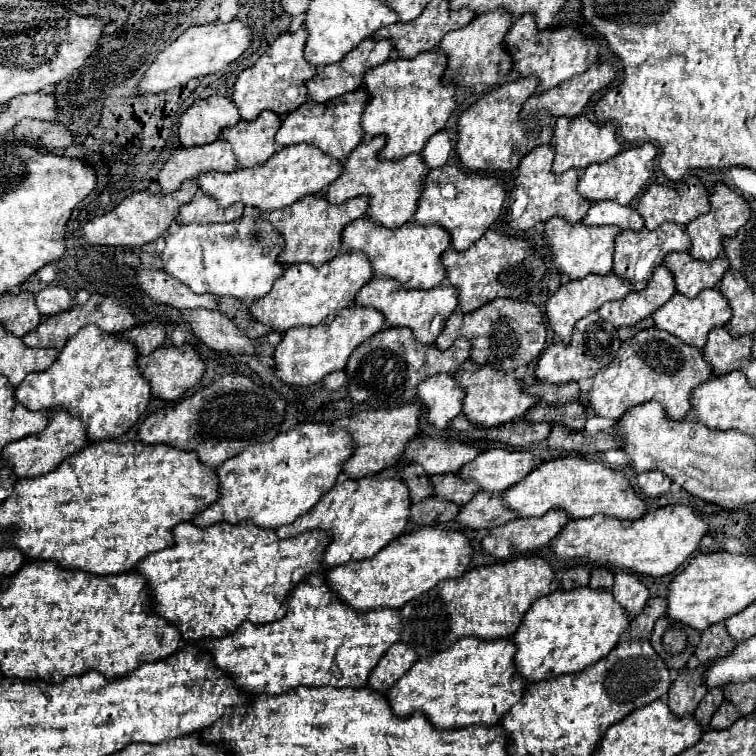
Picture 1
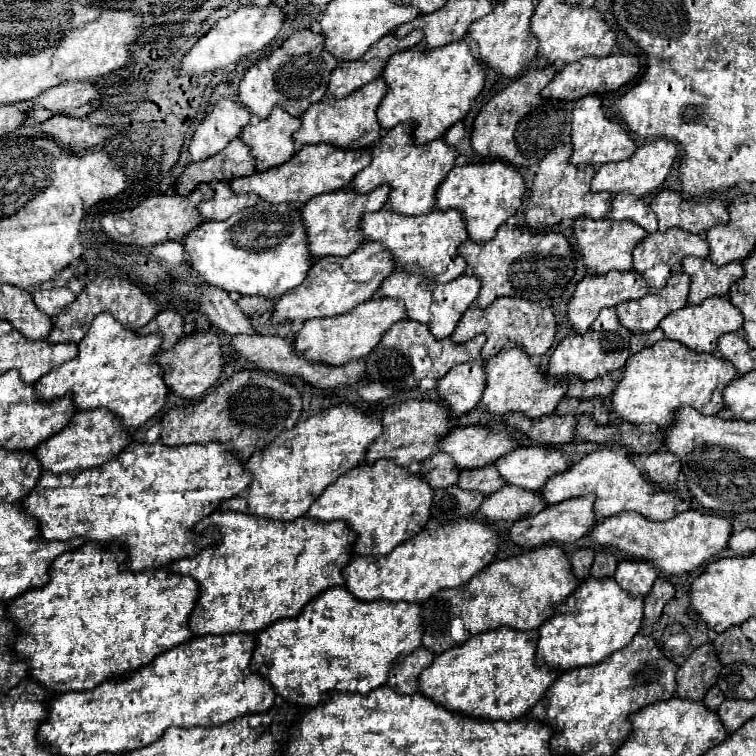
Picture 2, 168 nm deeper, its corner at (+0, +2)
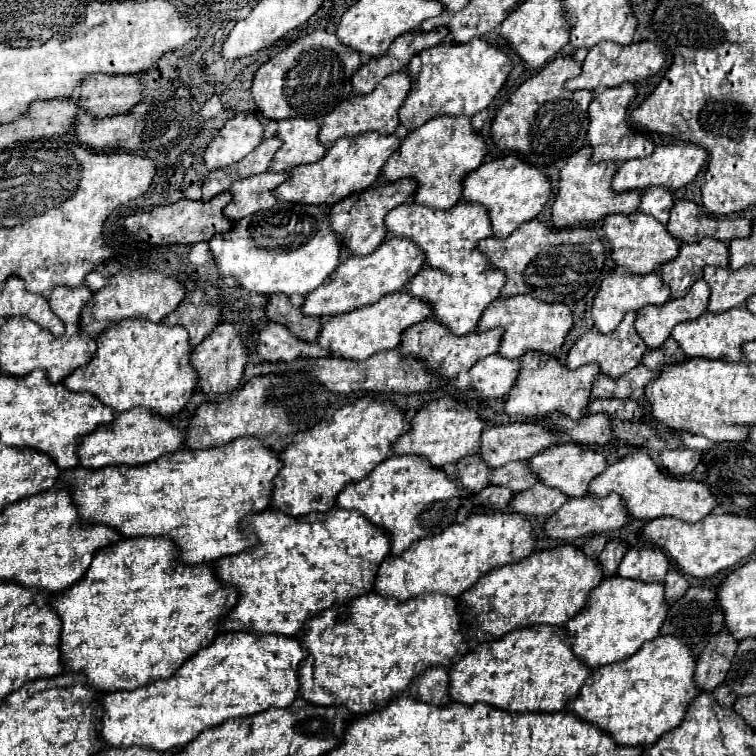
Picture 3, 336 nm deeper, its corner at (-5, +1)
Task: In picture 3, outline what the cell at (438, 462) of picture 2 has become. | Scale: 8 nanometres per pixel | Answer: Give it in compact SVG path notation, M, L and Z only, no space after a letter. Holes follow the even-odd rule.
M470 455L470 457L464 457L458 463L458 475L456 475L456 479L466 489L478 493L478 491L482 491L484 487L490 485L490 475L492 475L492 467L488 467L482 457Z

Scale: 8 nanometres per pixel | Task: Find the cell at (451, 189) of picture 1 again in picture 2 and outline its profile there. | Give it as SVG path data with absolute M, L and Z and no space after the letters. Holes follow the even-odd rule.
M489 160L481 164L455 166L449 176L437 186L435 208L437 210L457 210L465 220L469 240L481 244L493 238L495 230L513 216L521 206L521 196L525 192L525 182L519 172L505 164L503 160Z

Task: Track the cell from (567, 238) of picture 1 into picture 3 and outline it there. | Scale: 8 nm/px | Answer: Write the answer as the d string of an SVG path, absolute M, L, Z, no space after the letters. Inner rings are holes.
M632 213L632 215L608 215L604 219L604 235L606 241L612 245L614 263L618 267L624 267L628 273L646 275L652 271L658 271L664 263L674 261L680 251L680 241L674 239L666 225L658 223L652 215L646 213Z

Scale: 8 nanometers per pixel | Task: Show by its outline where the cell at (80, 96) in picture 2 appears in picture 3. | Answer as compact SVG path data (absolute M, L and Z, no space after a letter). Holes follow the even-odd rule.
M94 75L82 85L78 103L98 117L128 113L142 101L142 83L132 75Z

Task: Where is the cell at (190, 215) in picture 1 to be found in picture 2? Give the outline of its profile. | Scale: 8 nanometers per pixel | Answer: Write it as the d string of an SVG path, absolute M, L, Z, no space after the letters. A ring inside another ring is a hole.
M217 182L213 198L201 202L197 206L197 212L203 220L227 220L235 212L241 212L243 208L251 206L253 200L255 196L233 194L225 182Z

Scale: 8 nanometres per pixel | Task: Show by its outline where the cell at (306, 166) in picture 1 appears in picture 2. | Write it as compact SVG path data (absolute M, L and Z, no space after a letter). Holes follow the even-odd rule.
M329 144L303 146L299 152L295 152L291 156L291 160L287 160L281 166L273 166L273 168L267 168L263 172L253 172L251 176L245 176L245 178L229 180L229 188L235 194L253 192L261 200L271 202L271 204L287 202L287 204L299 206L299 204L305 204L309 198L313 198L317 194L335 192L335 190L347 186L359 170L369 166L369 162L371 162L369 148L345 150L345 148L335 148L335 146L329 146Z

